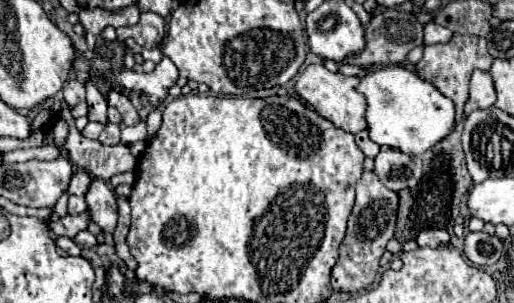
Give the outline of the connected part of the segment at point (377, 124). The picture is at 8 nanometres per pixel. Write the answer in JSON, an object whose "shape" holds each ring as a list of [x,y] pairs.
{"shape":[[[403,65],[369,69],[365,75],[359,77],[359,85],[355,89],[367,101],[367,109],[365,109],[367,131],[369,131],[369,139],[375,141],[377,145],[387,145],[387,147],[393,147],[393,149],[401,149],[403,153],[421,155],[421,153],[431,149],[435,143],[439,143],[443,137],[447,137],[455,129],[453,101],[447,99],[431,81],[421,79],[415,71],[409,71]]]}

